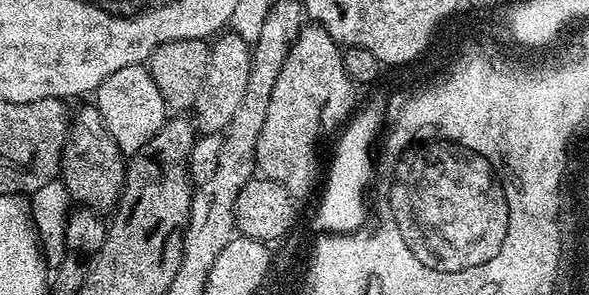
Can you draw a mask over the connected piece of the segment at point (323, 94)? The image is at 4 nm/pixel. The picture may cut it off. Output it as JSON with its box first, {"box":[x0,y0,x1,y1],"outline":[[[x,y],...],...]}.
{"box":[256,22,356,198],"outline":[[[313,22],[307,23],[300,30],[296,42],[290,45],[288,58],[284,58],[284,70],[280,70],[276,86],[272,86],[272,102],[268,102],[264,130],[260,130],[260,138],[256,142],[257,171],[265,179],[283,184],[287,192],[295,198],[301,197],[301,192],[308,191],[318,176],[318,143],[333,128],[341,129],[355,111],[356,93],[342,61],[342,55],[343,49],[330,37],[328,30]]]}

